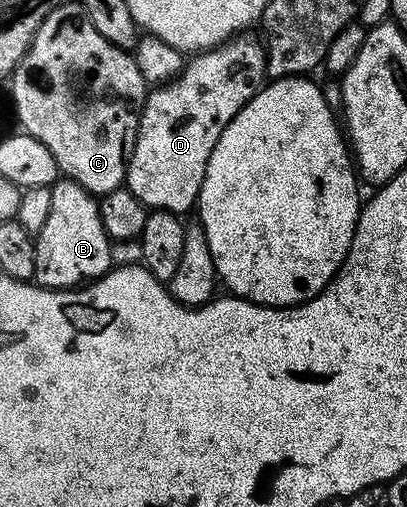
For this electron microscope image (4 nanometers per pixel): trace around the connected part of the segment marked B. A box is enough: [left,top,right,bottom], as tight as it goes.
[33,178,112,288]

